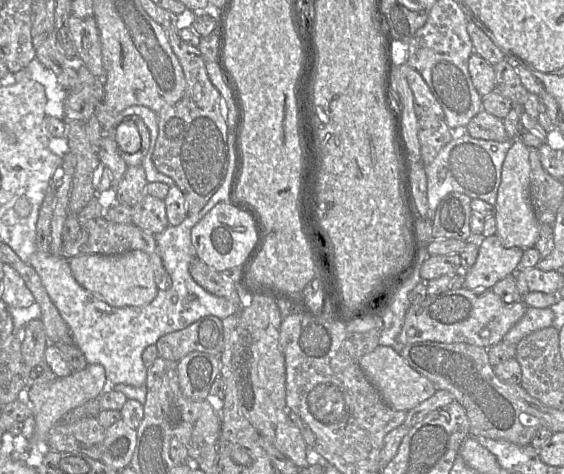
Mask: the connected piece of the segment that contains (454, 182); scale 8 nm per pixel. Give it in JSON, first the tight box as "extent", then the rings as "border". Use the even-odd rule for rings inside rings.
{"extent":[423,132,513,223],"border":[[[466,132],[455,133],[454,138],[438,152],[435,159],[430,164],[424,166],[425,174],[427,177],[427,198],[428,198],[429,211],[428,211],[428,217],[423,218],[423,219],[430,219],[431,223],[432,223],[438,204],[444,197],[446,197],[448,194],[450,194],[452,192],[463,193],[463,194],[469,196],[471,199],[481,199],[494,206],[496,203],[496,200],[497,200],[498,187],[501,182],[502,164],[503,164],[503,161],[505,159],[505,156],[506,156],[508,150],[512,147],[512,143],[513,143],[513,141],[511,141],[511,140],[499,142],[499,141],[493,141],[493,140],[477,139],[477,138],[471,137]]]}

